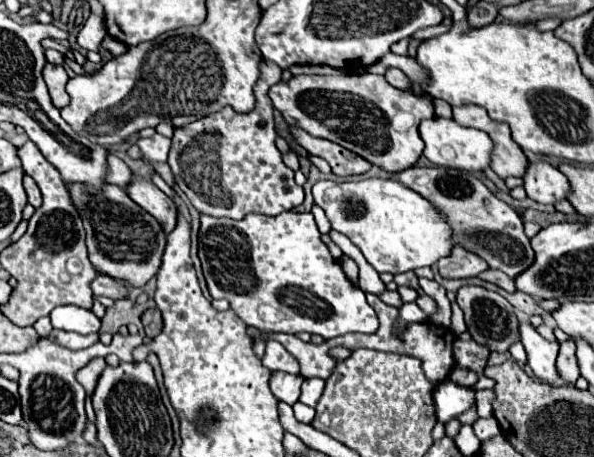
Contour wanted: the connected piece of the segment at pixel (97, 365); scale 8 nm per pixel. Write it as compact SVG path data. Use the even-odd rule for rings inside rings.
M93 359L87 367L83 367L83 369L79 369L79 373L77 373L77 381L85 387L85 391L87 391L87 395L91 397L91 393L95 391L95 385L97 385L97 381L99 381L99 373L103 373L103 369L107 367L107 363L105 363L105 359Z

